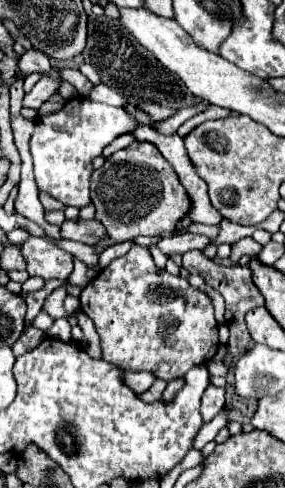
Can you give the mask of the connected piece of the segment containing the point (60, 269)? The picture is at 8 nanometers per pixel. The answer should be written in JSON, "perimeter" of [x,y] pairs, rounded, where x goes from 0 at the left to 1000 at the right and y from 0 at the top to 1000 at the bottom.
{"perimeter":[[[105,484],[105,492],[77,504],[77,520],[98,537],[105,566],[140,566],[154,574],[232,574],[253,561],[253,520],[211,512],[182,496]]]}

